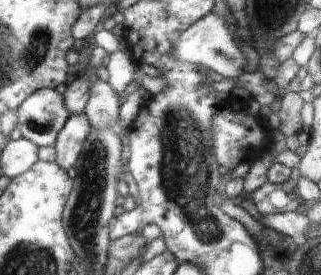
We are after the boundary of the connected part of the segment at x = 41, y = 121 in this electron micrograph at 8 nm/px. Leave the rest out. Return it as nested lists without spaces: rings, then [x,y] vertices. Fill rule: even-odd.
[[[45,88],[34,93],[23,102],[20,110],[16,110],[17,128],[24,138],[36,141],[40,146],[56,146],[71,114],[66,94]]]

